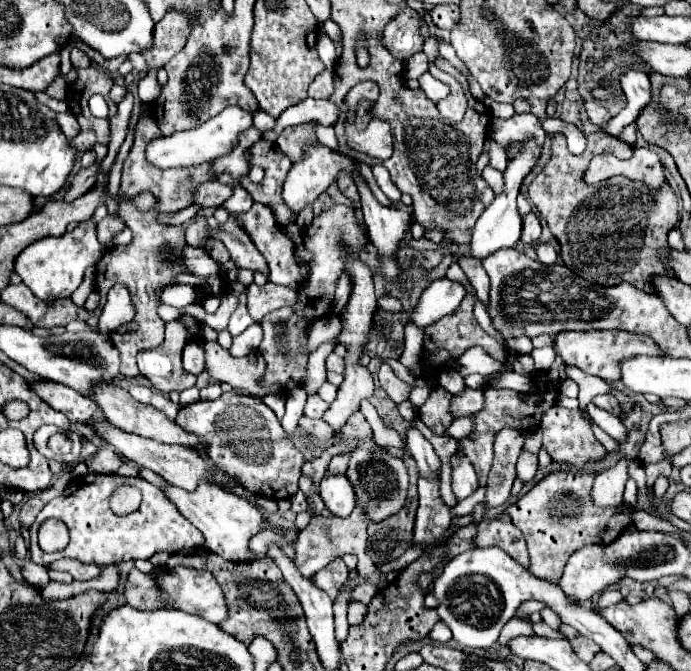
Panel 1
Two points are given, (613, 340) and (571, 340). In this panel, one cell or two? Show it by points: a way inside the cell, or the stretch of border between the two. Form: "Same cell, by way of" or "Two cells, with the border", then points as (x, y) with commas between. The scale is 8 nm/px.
Same cell, by way of (592, 342)

